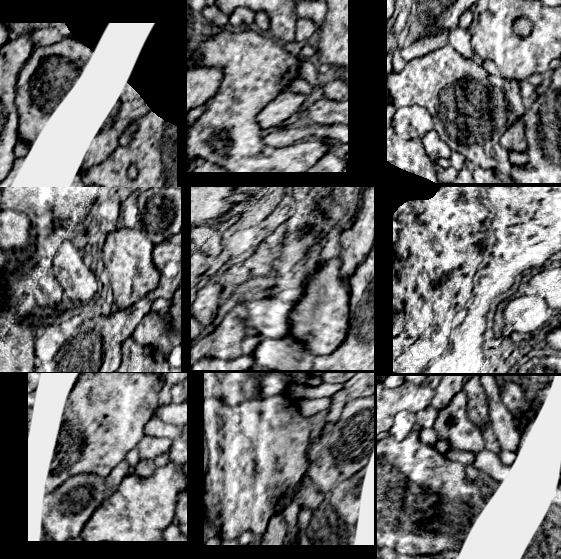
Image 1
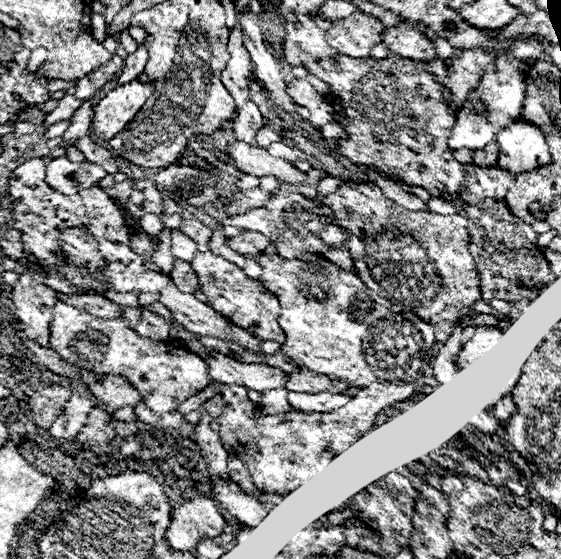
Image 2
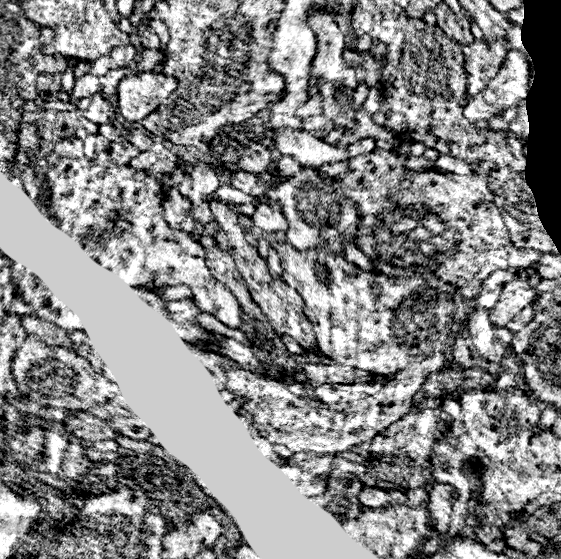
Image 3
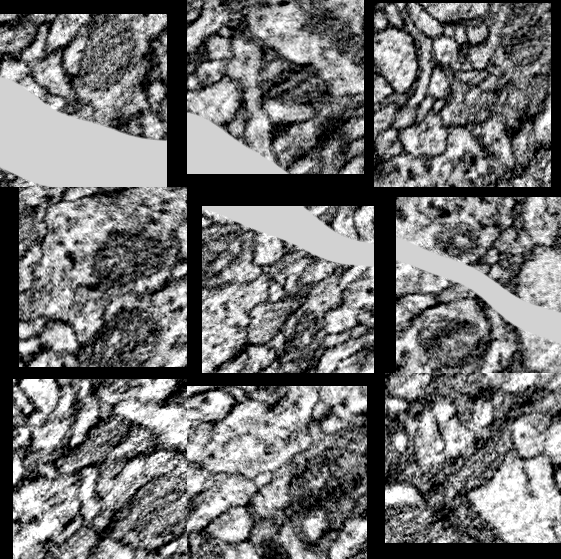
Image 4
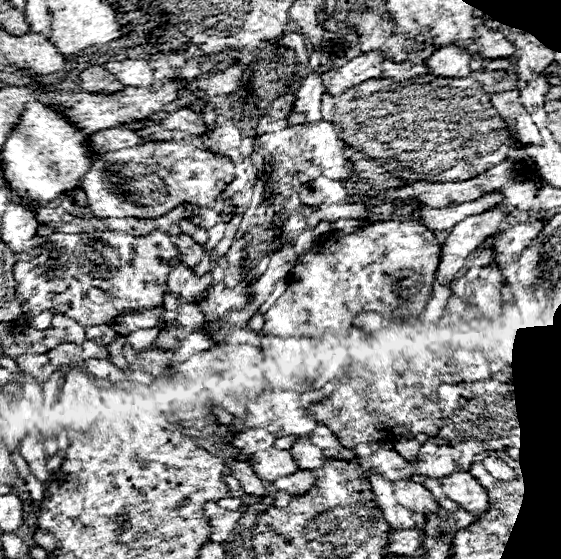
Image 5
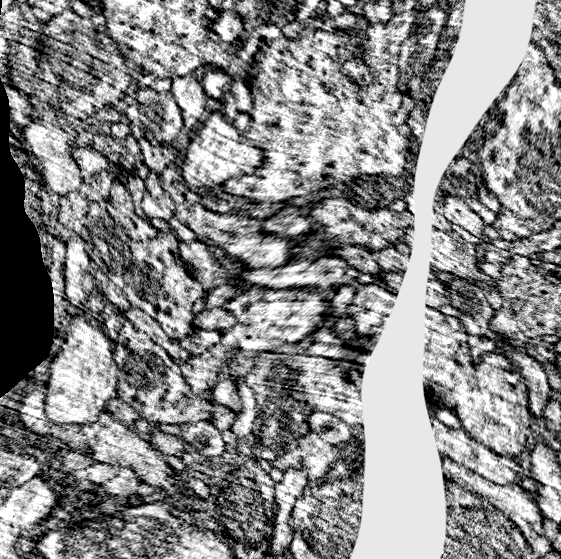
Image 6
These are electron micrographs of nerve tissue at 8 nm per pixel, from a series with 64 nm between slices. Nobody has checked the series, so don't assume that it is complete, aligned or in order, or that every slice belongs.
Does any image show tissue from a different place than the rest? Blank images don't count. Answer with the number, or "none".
1

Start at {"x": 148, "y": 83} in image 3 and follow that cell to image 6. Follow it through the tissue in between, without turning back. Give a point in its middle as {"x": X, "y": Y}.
{"x": 216, "y": 153}

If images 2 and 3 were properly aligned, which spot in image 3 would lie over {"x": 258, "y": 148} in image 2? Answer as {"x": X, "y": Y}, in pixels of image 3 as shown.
{"x": 293, "y": 124}

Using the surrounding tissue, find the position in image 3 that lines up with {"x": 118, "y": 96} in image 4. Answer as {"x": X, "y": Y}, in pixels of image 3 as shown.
{"x": 408, "y": 108}

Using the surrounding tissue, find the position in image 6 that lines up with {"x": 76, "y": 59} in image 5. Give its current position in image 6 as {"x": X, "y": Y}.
{"x": 50, "y": 470}

